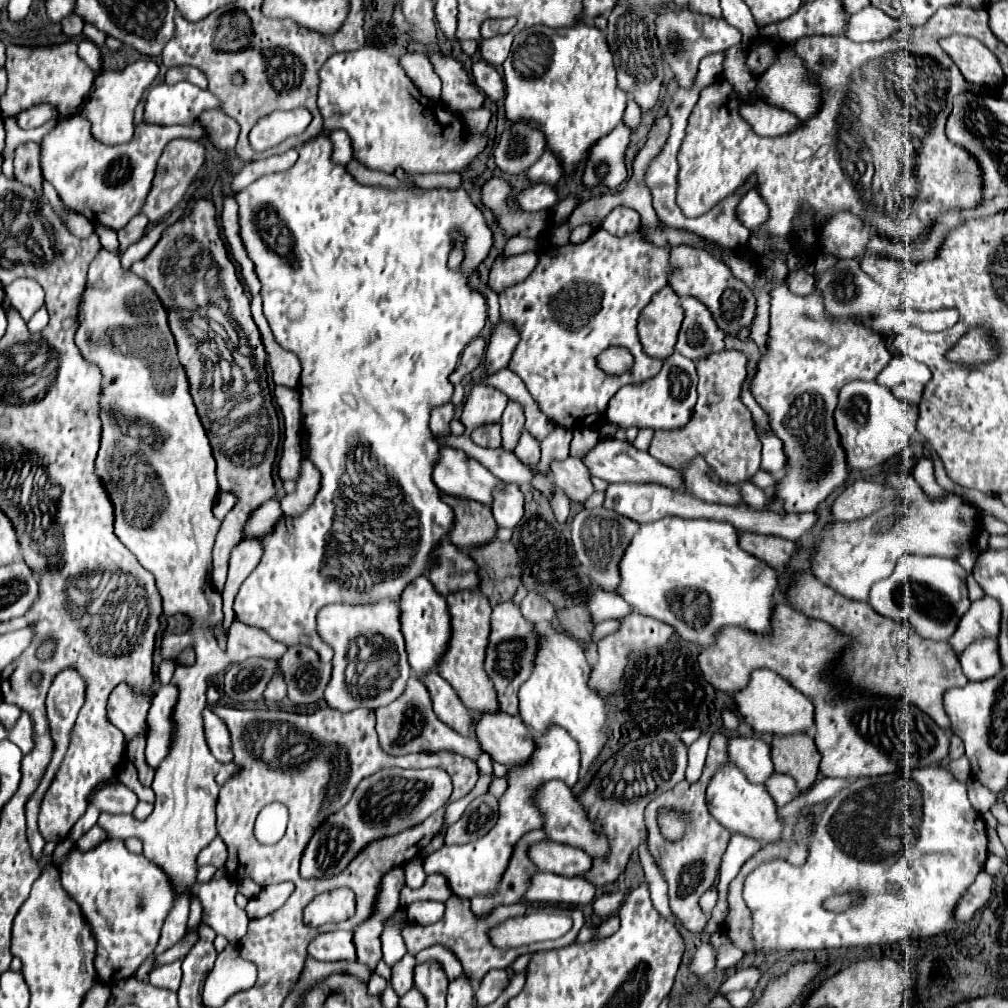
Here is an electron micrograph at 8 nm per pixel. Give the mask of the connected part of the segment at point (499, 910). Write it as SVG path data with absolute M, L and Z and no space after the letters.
M451 895L445 903L447 911L445 911L445 917L441 921L437 921L435 925L429 925L429 927L423 927L423 925L415 925L415 923L409 923L403 927L403 939L405 939L405 945L407 945L407 951L411 955L419 953L421 949L429 947L429 945L445 945L447 949L451 949L457 959L463 963L463 971L473 979L473 987L479 985L479 981L485 977L487 971L491 969L507 969L521 953L529 953L525 947L523 949L509 949L509 951L501 951L497 947L491 945L489 937L487 937L487 929L491 929L493 925L509 919L509 917L517 917L517 915L527 915L531 913L531 905L525 905L525 903L517 903L517 905L501 905L501 907L495 907L489 915L483 915L483 917L477 917L471 907L469 907L469 901L467 899L461 899L457 895Z

